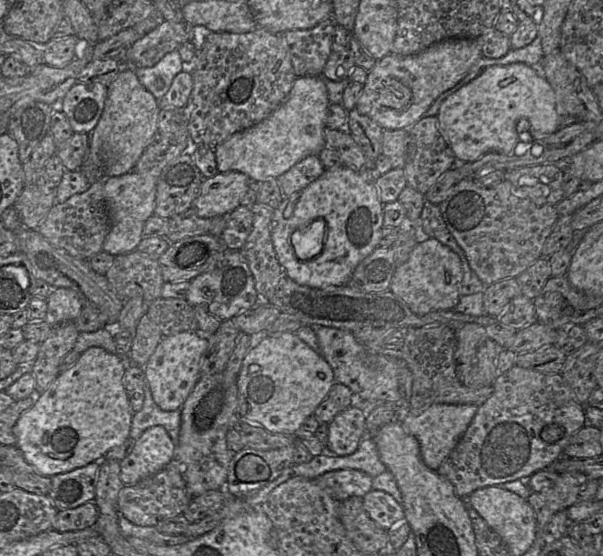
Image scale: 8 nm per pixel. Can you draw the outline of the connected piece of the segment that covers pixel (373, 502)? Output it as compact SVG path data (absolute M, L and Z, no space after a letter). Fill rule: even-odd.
M372 490L368 492L363 497L363 502L364 508L371 519L387 531L405 521L402 504L384 491Z

